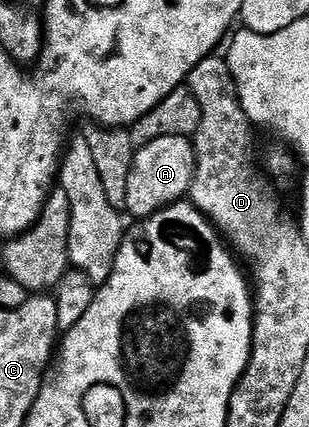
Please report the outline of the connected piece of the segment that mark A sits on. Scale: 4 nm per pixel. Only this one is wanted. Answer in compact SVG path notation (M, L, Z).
M185 136L156 138L156 142L148 142L143 148L137 149L134 153L132 170L128 174L128 198L125 211L138 216L134 218L149 218L155 216L161 208L168 208L172 204L179 203L189 193L190 183L194 180L195 163L194 145Z

